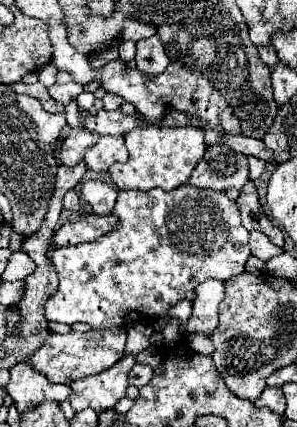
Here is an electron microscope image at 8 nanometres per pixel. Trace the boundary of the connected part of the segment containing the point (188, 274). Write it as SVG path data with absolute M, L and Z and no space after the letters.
M181 185L173 191L163 191L163 189L151 189L147 193L143 191L119 191L119 197L117 197L117 203L111 211L113 215L119 217L119 227L109 233L109 235L103 235L101 239L97 241L91 241L91 243L81 243L81 245L73 245L73 247L59 247L53 251L53 265L57 267L57 275L59 275L59 287L57 291L47 299L45 303L45 317L49 322L67 323L67 325L73 325L73 323L89 323L93 329L109 329L109 327L125 327L133 321L139 321L139 319L153 319L153 317L163 317L167 313L167 309L171 305L175 305L177 301L181 301L185 297L185 293L189 289L195 289L203 279L219 279L219 281L227 281L231 279L233 275L239 275L245 271L245 263L247 259L251 257L251 251L249 251L249 231L241 225L241 211L239 211L239 205L237 201L229 199L225 193L221 191L213 191L213 189L199 189L199 187L191 187L191 185Z

